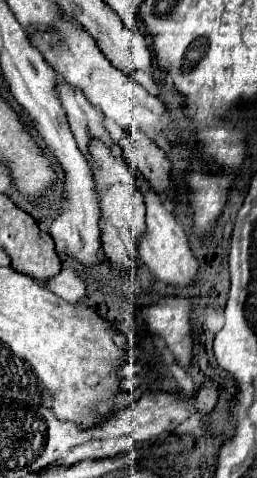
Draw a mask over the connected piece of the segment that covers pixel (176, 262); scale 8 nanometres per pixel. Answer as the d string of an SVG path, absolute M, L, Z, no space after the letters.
M142 178L140 184L144 186L146 196L146 236L140 240L140 258L162 284L190 286L196 280L200 264L188 246L188 236L182 226L176 224L172 210L162 202L162 198L158 198L158 194L152 194Z

